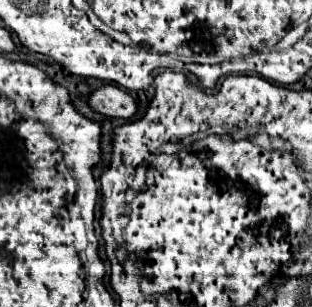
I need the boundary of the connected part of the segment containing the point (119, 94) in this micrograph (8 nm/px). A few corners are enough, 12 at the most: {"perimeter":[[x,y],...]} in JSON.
{"perimeter":[[116,85],[90,95],[90,107],[106,117],[130,119],[138,103]]}

